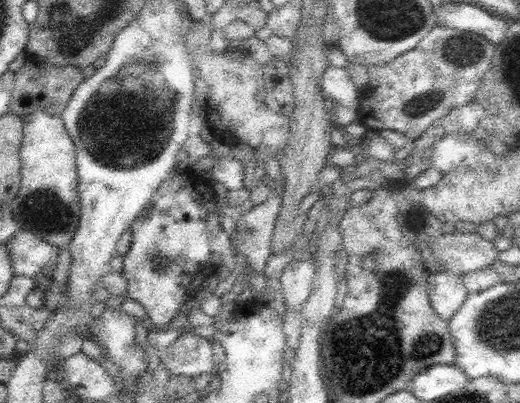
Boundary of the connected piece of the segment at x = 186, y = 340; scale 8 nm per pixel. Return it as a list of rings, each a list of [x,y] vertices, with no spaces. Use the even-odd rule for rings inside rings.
[[[187,332],[175,339],[170,345],[164,368],[171,375],[186,375],[196,378],[198,375],[214,374],[213,343],[206,338]]]

